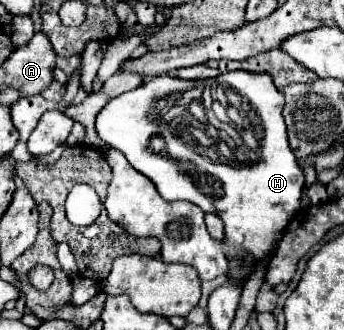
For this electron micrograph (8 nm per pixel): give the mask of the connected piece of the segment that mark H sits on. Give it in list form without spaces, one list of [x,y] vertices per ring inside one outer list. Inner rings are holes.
[[[232,71],[218,75],[216,81],[248,101],[248,123],[242,127],[232,125],[236,131],[234,147],[224,161],[220,159],[214,163],[204,159],[204,155],[192,151],[192,147],[176,137],[172,127],[160,123],[160,119],[152,115],[156,99],[164,99],[164,95],[174,95],[176,91],[191,90],[197,85],[195,81],[182,81],[170,75],[152,77],[140,87],[110,99],[96,117],[96,131],[112,149],[122,151],[136,171],[146,175],[166,201],[190,201],[204,213],[216,213],[222,217],[222,251],[228,259],[226,275],[234,283],[244,283],[262,259],[274,255],[284,229],[300,209],[306,177],[288,147],[286,123],[282,117],[284,95],[274,87],[272,77],[268,73],[256,75],[248,71]],[[152,137],[164,139],[162,151],[152,151]],[[248,255],[254,259],[252,263],[246,261]]]

